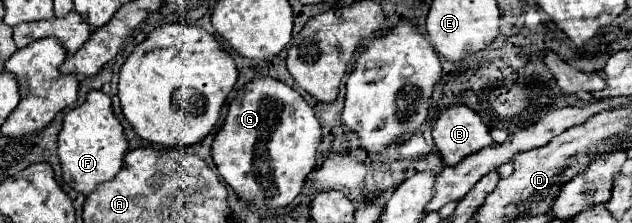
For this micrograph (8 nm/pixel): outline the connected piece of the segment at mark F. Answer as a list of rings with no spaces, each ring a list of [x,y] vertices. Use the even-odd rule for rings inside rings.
[[[89,91],[87,101],[65,115],[63,129],[57,137],[57,157],[61,161],[63,181],[77,193],[89,195],[119,173],[125,153],[127,141],[121,123],[113,115],[111,97],[103,91]]]

